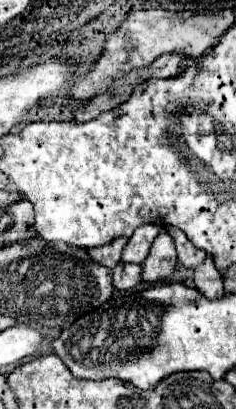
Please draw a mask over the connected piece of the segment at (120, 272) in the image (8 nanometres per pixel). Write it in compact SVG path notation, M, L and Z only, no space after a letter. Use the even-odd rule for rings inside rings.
M120 263L112 269L112 285L118 291L132 289L134 285L140 283L140 265L130 265L130 263Z

